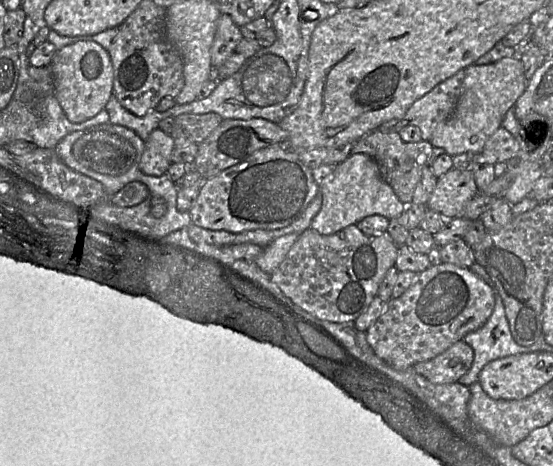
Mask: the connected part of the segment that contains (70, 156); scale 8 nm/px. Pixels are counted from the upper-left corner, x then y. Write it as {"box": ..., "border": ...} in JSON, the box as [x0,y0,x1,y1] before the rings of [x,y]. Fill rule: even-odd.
{"box":[55,130,138,175],"border":[[[79,130],[65,136],[55,147],[59,158],[71,169],[85,174],[85,170],[93,169],[103,174],[120,175],[138,164],[138,153],[134,146],[124,137],[107,130]]]}

